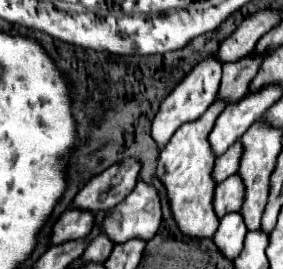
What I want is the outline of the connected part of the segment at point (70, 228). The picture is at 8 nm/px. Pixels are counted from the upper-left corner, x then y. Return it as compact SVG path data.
M66 210L52 226L50 234L50 244L64 244L76 238L84 238L90 234L94 224L94 218L90 212L80 212L80 210Z

